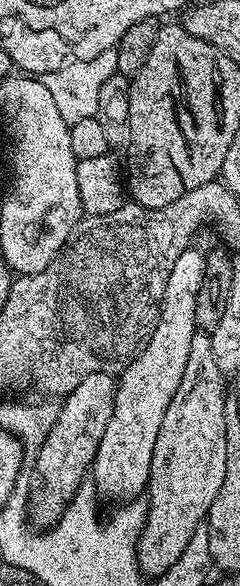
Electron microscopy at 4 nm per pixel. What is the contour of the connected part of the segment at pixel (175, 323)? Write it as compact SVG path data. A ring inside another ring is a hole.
M186 247L181 257L173 261L153 337L141 354L118 376L115 384L113 417L109 417L105 437L101 437L101 445L97 445L95 460L89 468L90 478L95 478L94 490L104 500L127 501L140 496L147 488L153 445L157 445L157 433L161 433L165 409L169 409L169 401L173 393L177 393L177 385L181 385L185 361L189 361L189 345L193 345L193 337L197 334L195 302L205 277L207 260L206 254L202 250L199 252L197 247Z

